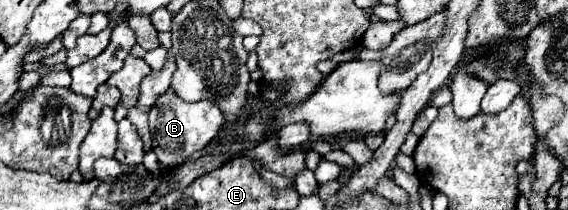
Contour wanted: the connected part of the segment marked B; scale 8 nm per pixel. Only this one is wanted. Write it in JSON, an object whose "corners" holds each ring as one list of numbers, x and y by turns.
{"corners":[[172,87,164,91,158,99,156,105,150,109,150,131,152,131,152,147,154,153,158,155,158,161,164,167,178,167,186,161,196,151,202,151,222,129,224,117,212,101,180,101,176,93,172,93]]}

